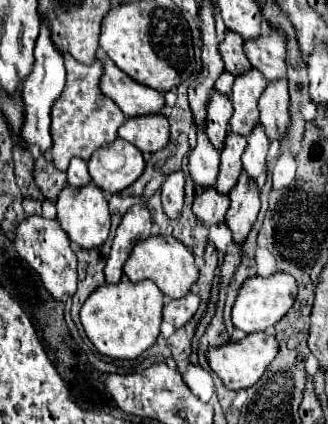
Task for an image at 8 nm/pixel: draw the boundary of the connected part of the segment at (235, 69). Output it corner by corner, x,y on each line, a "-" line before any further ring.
225,30
225,40
219,44
219,52
225,62
225,70
229,70
231,74
237,76
251,68
249,60
245,58
245,52
243,52
243,38
237,32

